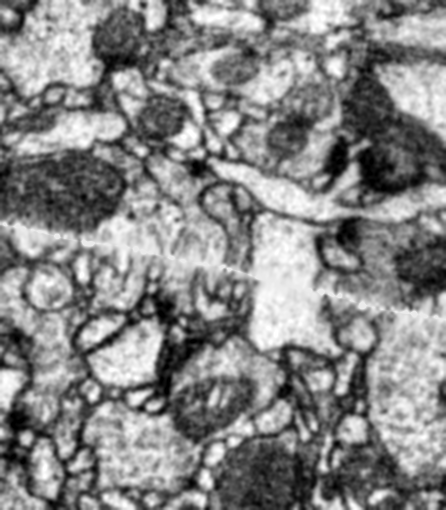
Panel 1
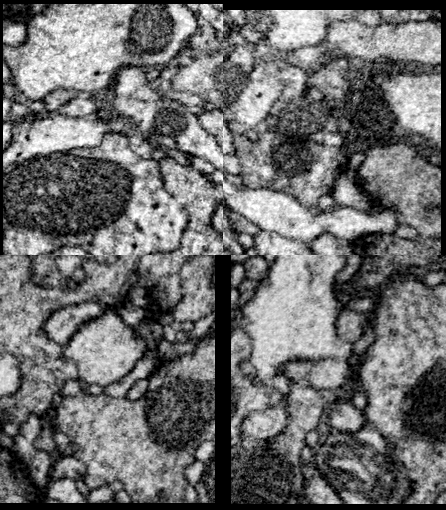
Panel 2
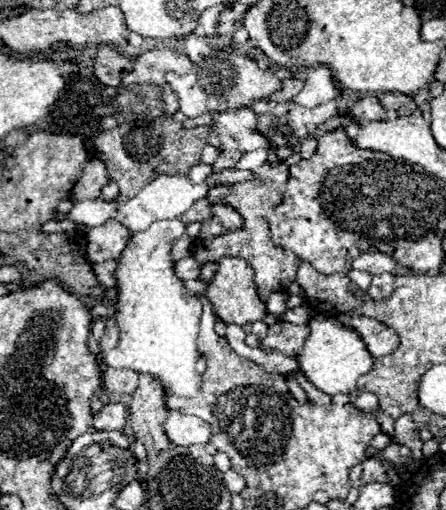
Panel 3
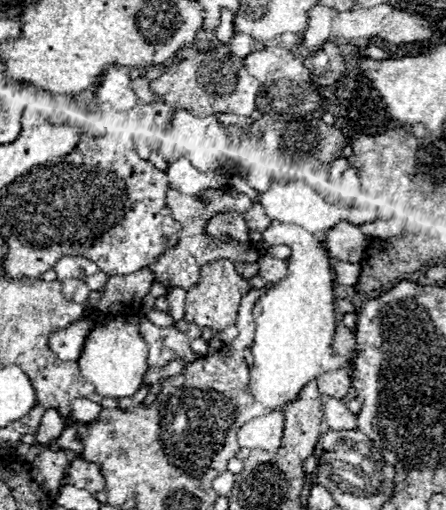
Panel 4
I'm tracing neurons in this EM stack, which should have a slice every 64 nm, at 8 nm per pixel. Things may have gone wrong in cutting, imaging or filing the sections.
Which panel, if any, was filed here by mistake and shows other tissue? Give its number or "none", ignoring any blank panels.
none

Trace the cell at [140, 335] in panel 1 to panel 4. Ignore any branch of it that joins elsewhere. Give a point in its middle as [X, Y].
[115, 359]

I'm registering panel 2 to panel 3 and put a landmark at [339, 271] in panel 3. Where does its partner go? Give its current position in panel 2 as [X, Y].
[94, 259]

